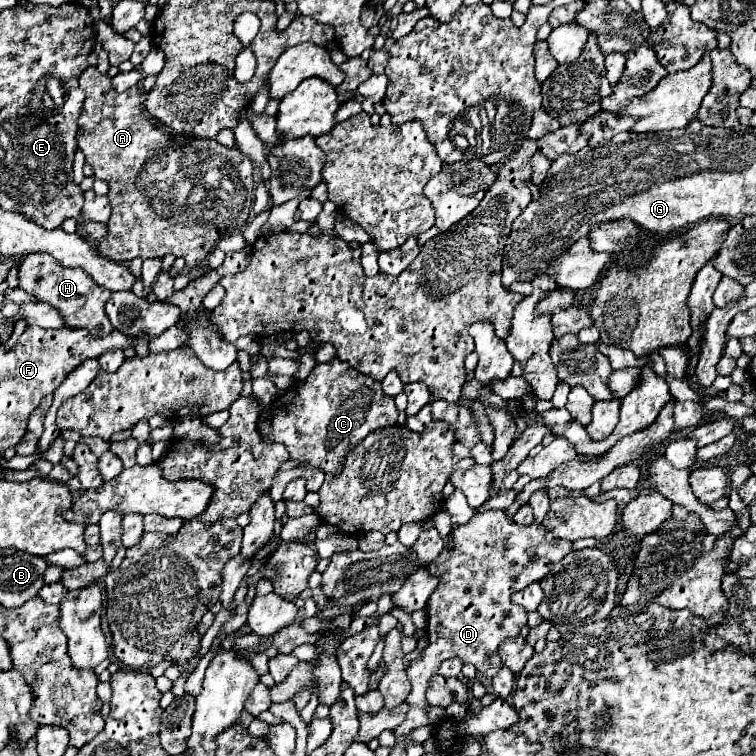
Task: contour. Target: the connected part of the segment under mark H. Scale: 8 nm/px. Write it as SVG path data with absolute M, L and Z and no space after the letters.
M28 254L18 268L18 276L22 290L34 294L42 302L50 302L50 306L66 314L66 326L86 328L90 330L90 334L98 334L98 336L106 336L114 330L114 326L110 324L104 312L104 306L110 300L112 292L106 290L104 286L98 286L84 270L66 268L50 254Z

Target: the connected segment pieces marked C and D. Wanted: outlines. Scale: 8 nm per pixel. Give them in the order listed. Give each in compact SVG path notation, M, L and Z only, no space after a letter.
M332 358L326 364L316 364L310 376L302 382L296 382L286 392L276 396L272 404L272 430L266 436L266 442L282 442L290 450L290 456L298 464L310 464L312 468L318 468L326 474L340 474L342 462L350 450L354 450L370 432L384 428L388 424L396 424L398 410L394 404L394 398L386 396L382 392L382 384L366 374L360 374L358 370L346 366L346 362Z
M488 510L476 514L468 524L452 528L454 548L444 548L442 554L428 566L438 574L440 584L428 600L428 646L420 660L412 660L408 678L412 692L406 698L410 706L406 720L394 728L396 744L412 730L430 724L426 714L426 686L448 658L460 658L464 664L476 666L478 674L494 678L502 668L498 646L506 638L520 636L528 616L520 606L510 604L510 596L524 586L542 580L552 564L560 562L572 548L572 542L556 540L542 524L522 526L512 522L504 510Z

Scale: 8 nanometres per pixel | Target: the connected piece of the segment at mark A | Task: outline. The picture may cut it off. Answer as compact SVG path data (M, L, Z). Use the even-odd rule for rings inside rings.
M94 66L86 68L80 76L80 86L82 90L86 92L86 100L84 100L84 108L82 108L82 114L78 116L78 136L76 136L76 144L78 148L84 152L86 156L86 162L94 168L94 176L100 178L100 180L106 180L110 184L110 192L108 192L108 198L110 198L110 206L114 210L114 218L110 218L110 238L106 238L106 242L100 242L98 244L98 252L114 262L130 262L134 258L164 258L168 254L174 254L174 256L182 256L186 260L186 266L194 268L198 266L210 252L212 248L218 244L220 238L232 234L232 232L238 232L242 230L248 220L252 218L252 204L254 204L254 182L252 182L252 160L242 154L238 148L226 148L222 144L218 144L216 140L204 140L204 138L186 138L186 136L172 136L160 128L156 128L150 118L146 118L146 110L144 110L144 104L142 104L142 88L140 86L134 86L126 92L116 92L114 90L114 84L112 84L112 78L108 74L100 74Z

